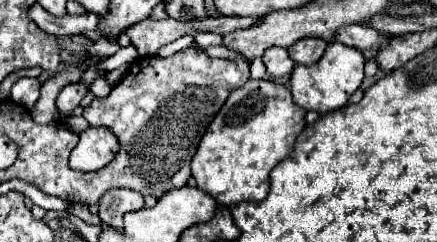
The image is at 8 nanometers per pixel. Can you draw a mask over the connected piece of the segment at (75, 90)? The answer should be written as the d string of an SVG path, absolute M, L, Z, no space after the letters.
M78 82L78 84L68 84L56 98L56 106L60 112L64 110L74 110L80 100L90 92L90 86L84 84L84 82Z

